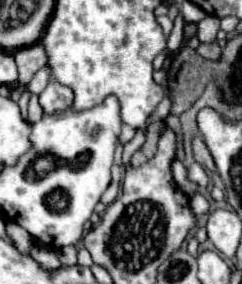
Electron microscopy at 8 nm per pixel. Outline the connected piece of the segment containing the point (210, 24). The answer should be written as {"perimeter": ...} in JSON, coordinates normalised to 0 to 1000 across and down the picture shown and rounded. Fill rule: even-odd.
{"perimeter":[[[851,56],[843,70],[818,77],[818,141],[843,155],[868,155],[893,141],[901,106],[909,106],[909,63]]]}

